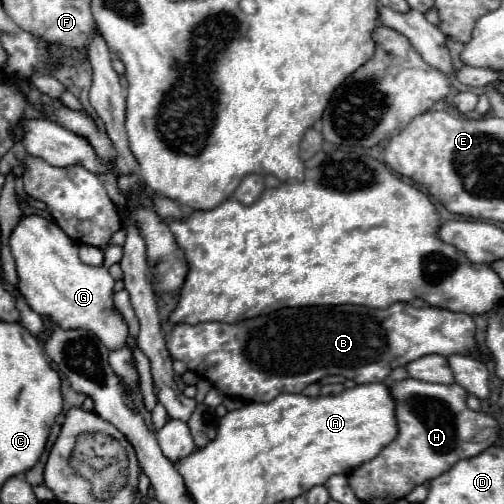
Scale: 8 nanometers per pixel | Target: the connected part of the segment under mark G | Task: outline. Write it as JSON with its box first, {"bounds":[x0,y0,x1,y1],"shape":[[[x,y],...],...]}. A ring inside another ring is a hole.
{"bounds":[9,215,129,349],"shape":[[[23,215],[17,227],[13,229],[13,233],[9,235],[9,249],[15,259],[15,267],[17,267],[17,277],[19,277],[17,289],[35,313],[59,323],[63,329],[89,329],[109,349],[119,349],[127,343],[127,335],[129,335],[127,323],[123,321],[121,315],[113,311],[115,279],[109,275],[107,267],[89,267],[81,263],[77,255],[79,245],[71,237],[67,237],[65,231],[55,221],[45,219],[41,215]]]}

